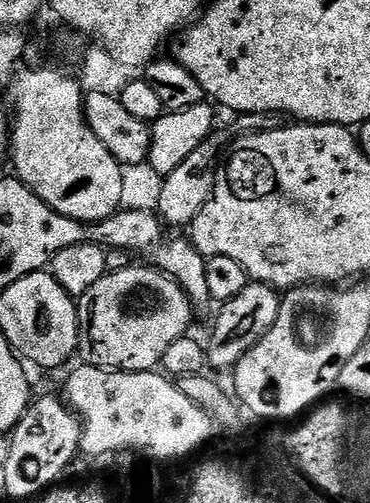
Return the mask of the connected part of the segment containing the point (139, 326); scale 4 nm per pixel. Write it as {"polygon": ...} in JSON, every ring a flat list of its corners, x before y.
{"polygon":[[131,263,127,269,105,273,100,283,88,287,88,291,76,302,79,327,77,352,81,360,101,369,119,369,121,373,149,373,157,370,164,359,164,351,168,351,176,339,191,332,190,324,196,313,188,295,173,279,146,263]]}

